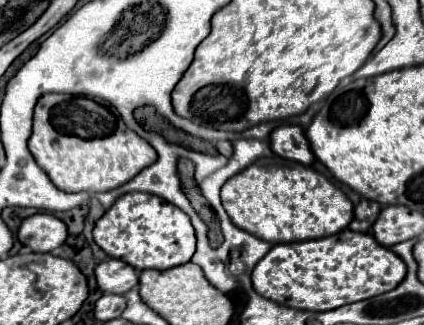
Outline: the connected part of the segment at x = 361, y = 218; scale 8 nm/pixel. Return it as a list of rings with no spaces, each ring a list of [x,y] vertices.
[[[360,200],[360,204],[354,208],[354,218],[348,224],[348,228],[354,230],[354,232],[370,232],[378,214],[380,214],[380,204],[378,202]]]

